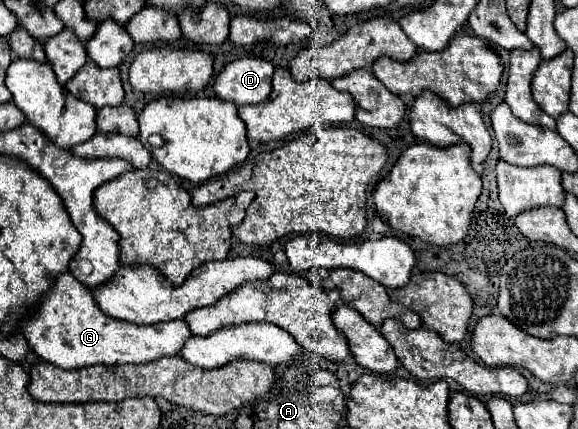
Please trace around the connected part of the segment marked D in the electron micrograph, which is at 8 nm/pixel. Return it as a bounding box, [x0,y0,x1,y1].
[214,57,274,105]

